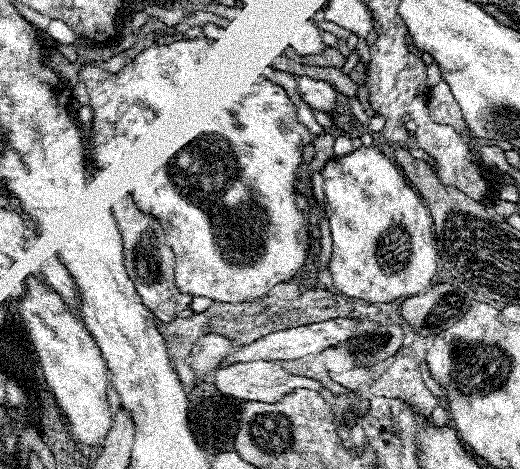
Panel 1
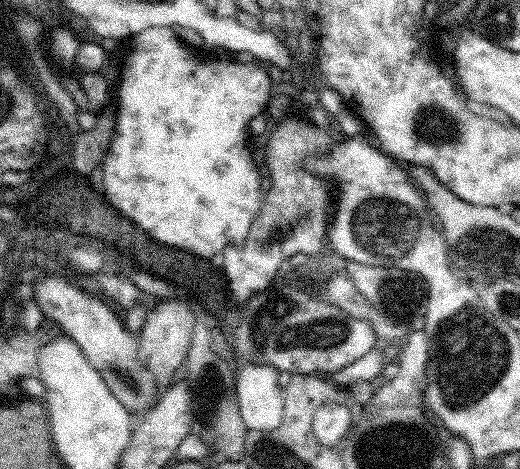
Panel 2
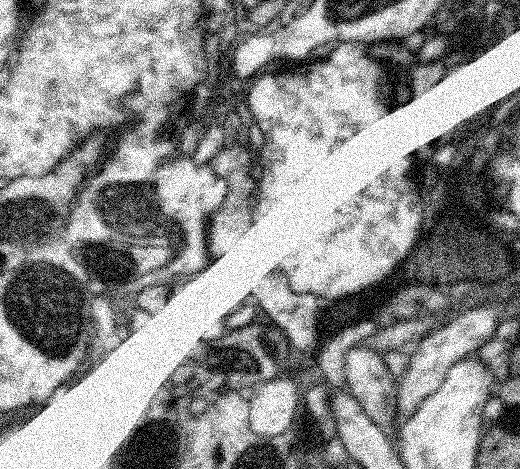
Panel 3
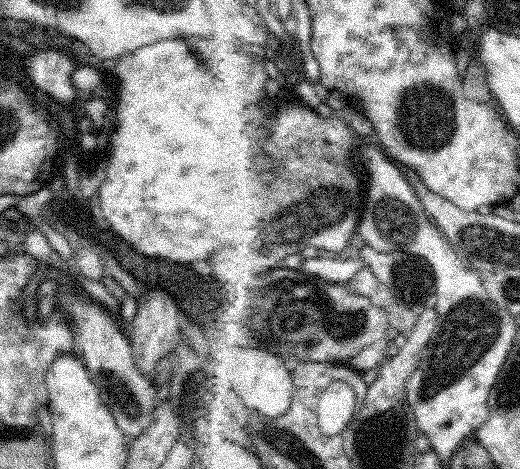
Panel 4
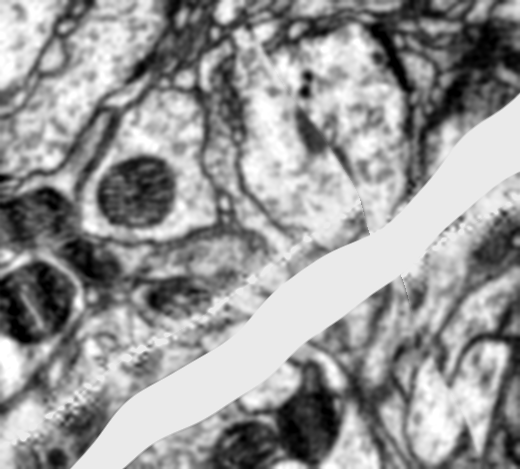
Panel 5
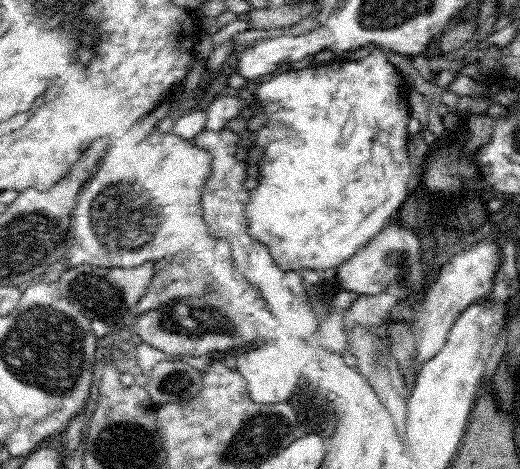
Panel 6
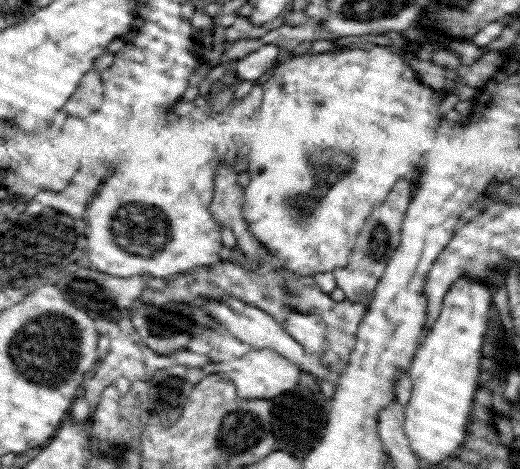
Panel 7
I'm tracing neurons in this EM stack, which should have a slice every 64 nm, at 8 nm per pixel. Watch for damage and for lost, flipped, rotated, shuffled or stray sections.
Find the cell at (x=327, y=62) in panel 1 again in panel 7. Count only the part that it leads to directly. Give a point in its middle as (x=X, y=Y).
(x=243, y=29)

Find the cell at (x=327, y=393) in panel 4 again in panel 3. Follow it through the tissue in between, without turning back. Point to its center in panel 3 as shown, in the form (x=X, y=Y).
(x=196, y=408)

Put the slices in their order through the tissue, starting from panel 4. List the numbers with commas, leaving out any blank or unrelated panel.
4, 2, 3, 6, 5, 7, 1

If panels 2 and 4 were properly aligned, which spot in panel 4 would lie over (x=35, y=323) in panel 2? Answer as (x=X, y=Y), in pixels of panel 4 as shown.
(x=45, y=327)

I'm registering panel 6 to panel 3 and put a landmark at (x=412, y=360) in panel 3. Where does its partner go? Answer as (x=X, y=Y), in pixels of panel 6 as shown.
(x=408, y=325)

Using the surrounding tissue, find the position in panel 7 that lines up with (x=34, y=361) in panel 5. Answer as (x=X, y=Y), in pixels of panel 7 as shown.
(x=58, y=412)

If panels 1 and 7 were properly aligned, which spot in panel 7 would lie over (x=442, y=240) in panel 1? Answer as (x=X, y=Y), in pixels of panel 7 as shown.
(x=78, y=229)

